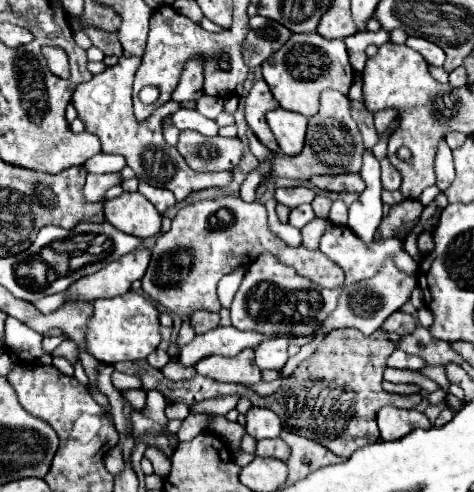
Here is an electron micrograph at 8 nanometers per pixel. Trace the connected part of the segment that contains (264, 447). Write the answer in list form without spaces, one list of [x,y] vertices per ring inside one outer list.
[[[280,438],[258,440],[256,456],[262,456],[262,458],[276,458],[276,460],[286,462],[286,460],[288,460],[288,444],[284,444],[284,440],[280,440]]]

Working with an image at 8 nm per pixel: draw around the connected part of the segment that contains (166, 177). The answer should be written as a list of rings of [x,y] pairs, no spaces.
[[[122,56],[118,64],[106,68],[104,72],[96,74],[90,82],[78,84],[72,94],[72,104],[78,112],[78,118],[84,122],[86,130],[96,134],[102,144],[102,152],[106,154],[120,154],[128,158],[128,166],[136,172],[136,176],[152,186],[160,186],[172,190],[176,200],[184,200],[192,192],[200,192],[206,188],[224,188],[232,182],[232,172],[204,172],[198,174],[188,168],[180,152],[166,144],[162,136],[162,118],[176,112],[180,106],[178,102],[166,102],[158,108],[144,124],[138,124],[132,112],[132,82],[134,74],[140,66],[140,58]]]

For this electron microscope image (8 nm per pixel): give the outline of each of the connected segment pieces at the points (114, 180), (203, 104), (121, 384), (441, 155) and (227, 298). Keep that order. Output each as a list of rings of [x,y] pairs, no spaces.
[[[120,172],[88,174],[86,184],[84,184],[84,196],[86,196],[86,200],[100,200],[100,198],[104,198],[104,192],[116,184],[120,184]]]
[[[203,94],[197,100],[197,110],[207,118],[216,120],[224,107],[224,99]]]
[[[112,372],[112,384],[118,388],[118,390],[124,390],[124,388],[140,388],[140,380],[136,376],[130,376],[130,374],[122,374],[122,372]]]
[[[442,140],[438,146],[438,156],[436,156],[436,178],[438,178],[438,188],[444,192],[452,180],[454,180],[454,164],[452,164],[452,150],[448,144]]]
[[[238,268],[236,272],[224,276],[224,278],[218,282],[218,298],[220,298],[220,304],[222,304],[224,308],[230,308],[232,298],[234,298],[234,294],[236,294],[240,282],[242,282],[242,276],[244,276],[244,268]]]

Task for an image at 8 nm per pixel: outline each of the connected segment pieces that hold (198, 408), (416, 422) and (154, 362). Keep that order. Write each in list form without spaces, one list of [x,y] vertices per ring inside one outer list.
[[[212,398],[212,400],[202,400],[202,402],[194,402],[190,406],[192,414],[216,414],[216,416],[224,416],[228,410],[232,410],[236,406],[238,398]]]
[[[386,406],[378,412],[378,428],[384,440],[400,440],[400,436],[406,436],[416,428],[430,428],[430,426],[432,426],[430,420],[416,410],[398,410]]]
[[[156,350],[156,352],[152,352],[152,354],[146,358],[146,362],[148,362],[152,368],[162,368],[168,360],[170,360],[170,356],[168,356],[164,350]]]

